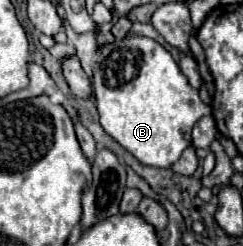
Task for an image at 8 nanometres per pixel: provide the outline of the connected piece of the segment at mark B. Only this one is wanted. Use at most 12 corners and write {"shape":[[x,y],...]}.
{"shape":[[149,37],[101,49],[101,127],[171,167],[211,107]]}

